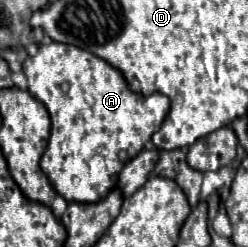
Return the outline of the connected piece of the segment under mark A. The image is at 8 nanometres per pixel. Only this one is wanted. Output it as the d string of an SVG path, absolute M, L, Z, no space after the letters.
M53 41L46 46L40 46L38 54L32 58L26 58L22 66L28 78L30 94L48 108L50 120L52 120L50 140L40 160L42 170L46 172L54 190L60 196L64 196L68 202L102 200L116 186L118 174L124 168L124 164L132 160L132 156L138 156L144 144L160 128L160 124L164 122L168 114L170 100L158 92L152 94L150 98L132 92L126 84L124 74L118 68L110 66L106 60L98 58L96 54L76 48L72 44L60 44Z

